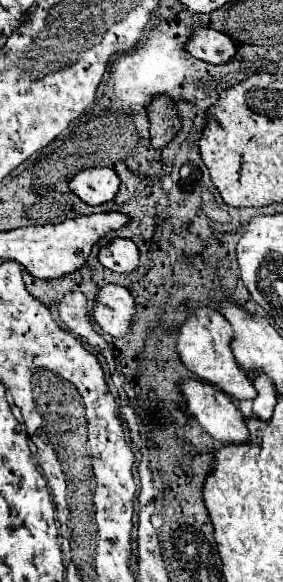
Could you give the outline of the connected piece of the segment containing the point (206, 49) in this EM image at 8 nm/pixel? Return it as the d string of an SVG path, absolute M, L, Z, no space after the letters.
M202 28L198 34L194 34L188 40L186 50L194 58L204 60L204 62L214 64L214 66L228 64L238 56L238 50L236 50L234 42L226 34L210 30L210 28Z

